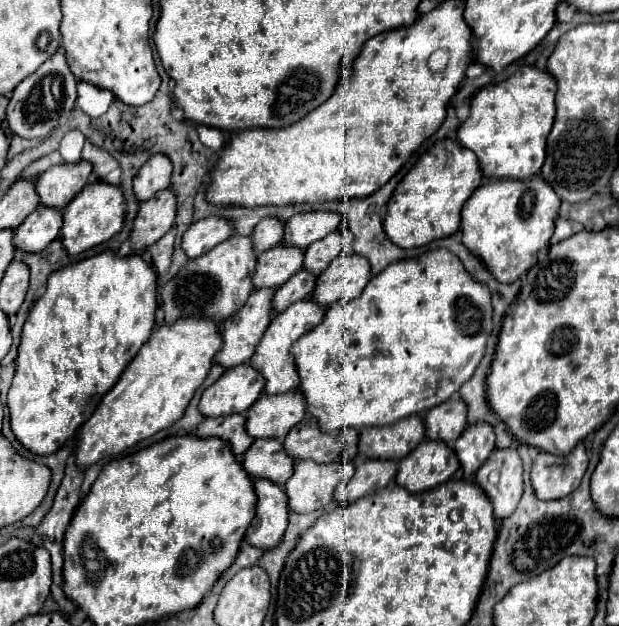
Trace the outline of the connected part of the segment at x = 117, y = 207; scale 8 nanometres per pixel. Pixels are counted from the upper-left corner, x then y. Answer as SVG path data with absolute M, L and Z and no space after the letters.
M95 180L87 184L65 208L63 212L63 228L61 228L61 238L69 254L81 254L101 242L107 242L113 238L125 224L125 214L127 214L127 204L125 196L121 194L119 186L107 184L103 180Z

